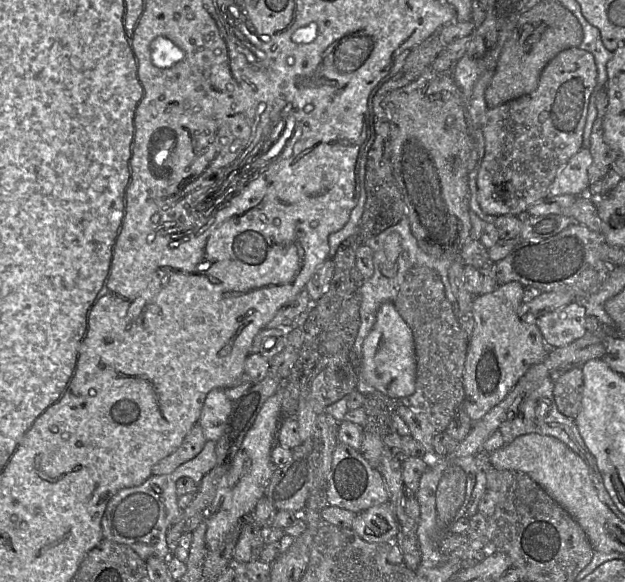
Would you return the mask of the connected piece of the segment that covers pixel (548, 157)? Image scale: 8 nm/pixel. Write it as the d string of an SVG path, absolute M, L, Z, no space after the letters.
M572 47L558 53L546 65L533 92L485 111L480 119L485 153L477 175L477 200L484 213L525 216L531 205L548 195L548 187L559 171L582 148L589 100L596 86L594 56Z

